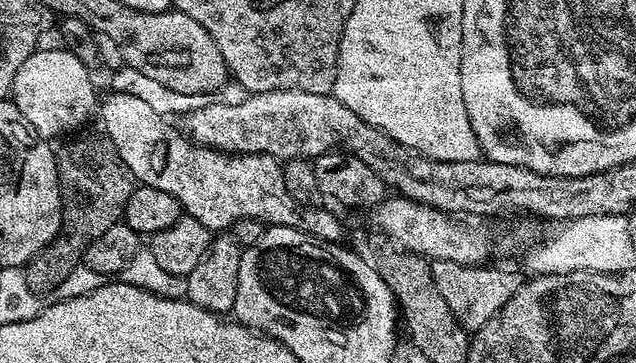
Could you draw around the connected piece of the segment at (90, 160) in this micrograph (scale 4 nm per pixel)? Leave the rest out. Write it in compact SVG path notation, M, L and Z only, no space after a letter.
M73 138L67 146L59 145L56 150L58 182L62 186L62 226L50 244L24 267L28 288L40 296L47 296L57 286L64 285L70 273L83 265L92 240L104 236L125 215L128 196L132 196L136 185L110 138Z

